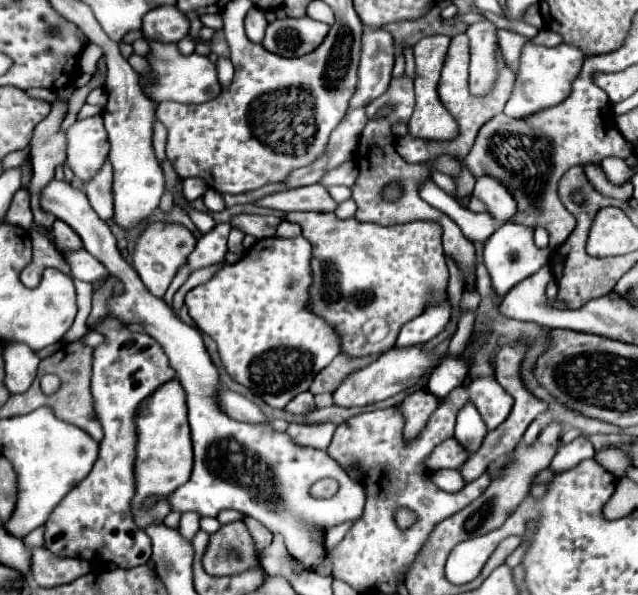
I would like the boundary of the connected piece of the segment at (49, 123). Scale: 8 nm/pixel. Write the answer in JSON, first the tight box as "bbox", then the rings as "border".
{"bbox":[31,86,71,228],"border":[[[65,86],[65,88],[59,88],[57,90],[57,98],[53,102],[53,108],[51,108],[51,114],[41,120],[35,130],[33,130],[33,138],[31,138],[31,162],[33,162],[33,180],[31,180],[31,210],[33,210],[33,216],[35,216],[35,222],[45,226],[45,228],[51,228],[51,222],[55,220],[55,216],[47,214],[41,210],[39,206],[39,194],[41,194],[41,188],[53,178],[55,174],[55,168],[59,164],[65,162],[67,154],[65,154],[65,146],[67,146],[67,140],[65,140],[65,132],[61,130],[61,124],[65,120],[65,114],[67,114],[67,96],[71,94],[69,92],[71,86]]]}

